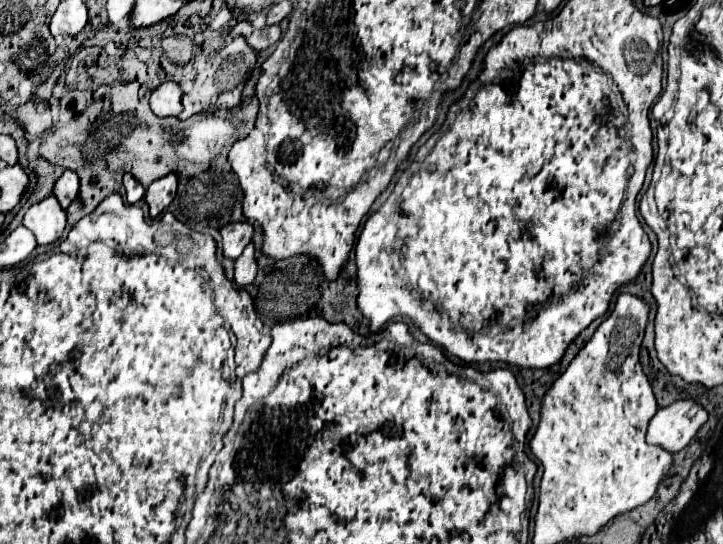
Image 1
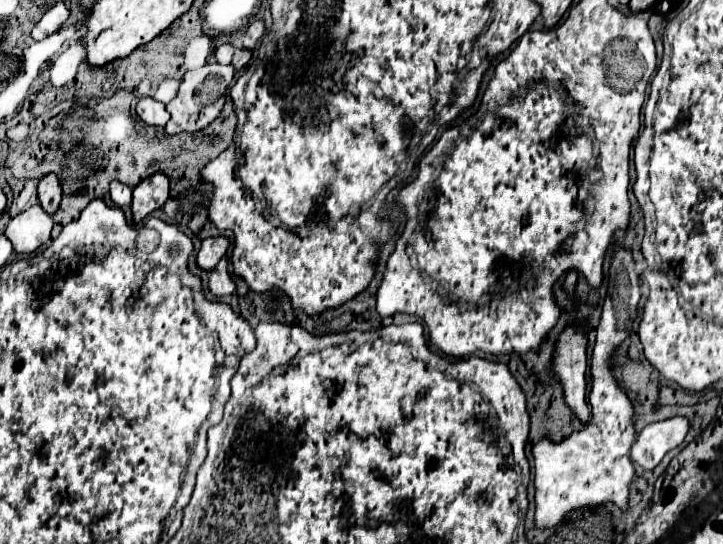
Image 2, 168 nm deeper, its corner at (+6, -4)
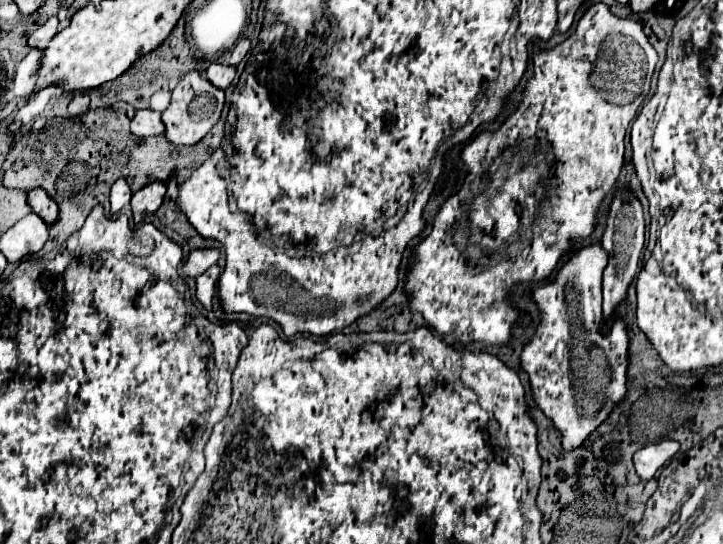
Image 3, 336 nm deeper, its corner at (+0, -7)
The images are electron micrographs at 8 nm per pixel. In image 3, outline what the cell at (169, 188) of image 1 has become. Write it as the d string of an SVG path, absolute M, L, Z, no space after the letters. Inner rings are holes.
M155 181L155 183L141 187L137 193L133 193L133 197L131 197L133 221L141 223L145 219L145 215L155 213L159 209L159 205L163 203L165 191L167 191L165 185L161 181Z

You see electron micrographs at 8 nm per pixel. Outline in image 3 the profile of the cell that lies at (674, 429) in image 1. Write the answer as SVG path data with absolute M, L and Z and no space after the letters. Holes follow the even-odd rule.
M663 439L659 443L639 449L633 455L633 463L635 463L635 471L641 477L641 481L653 479L655 471L659 467L663 467L665 461L669 461L677 451L679 451L679 443L671 441L671 439Z

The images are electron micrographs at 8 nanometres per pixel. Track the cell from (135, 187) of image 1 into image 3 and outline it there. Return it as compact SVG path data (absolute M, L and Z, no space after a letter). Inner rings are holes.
M117 179L111 187L111 213L119 213L131 201L131 189L125 179Z

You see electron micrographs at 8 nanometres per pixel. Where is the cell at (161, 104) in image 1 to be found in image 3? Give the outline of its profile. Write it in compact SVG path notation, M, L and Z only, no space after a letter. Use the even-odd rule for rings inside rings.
M143 109L135 111L135 117L131 119L131 133L137 137L151 137L151 135L163 135L165 127L161 123L161 113Z

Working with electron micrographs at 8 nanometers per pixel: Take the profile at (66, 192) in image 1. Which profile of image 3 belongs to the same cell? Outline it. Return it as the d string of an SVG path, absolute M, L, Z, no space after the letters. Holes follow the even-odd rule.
M31 189L31 191L27 193L27 203L29 203L31 211L33 211L35 215L41 215L41 219L43 219L47 225L55 223L57 213L59 213L57 203L55 203L43 189Z

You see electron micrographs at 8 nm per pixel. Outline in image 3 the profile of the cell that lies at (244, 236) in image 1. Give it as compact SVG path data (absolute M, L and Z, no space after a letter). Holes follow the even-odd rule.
M195 249L183 261L183 275L195 279L201 273L205 273L211 265L215 265L217 259L219 259L219 251L215 249Z

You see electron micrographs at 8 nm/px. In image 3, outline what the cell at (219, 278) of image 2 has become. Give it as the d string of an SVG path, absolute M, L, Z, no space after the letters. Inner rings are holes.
M213 265L209 271L205 271L203 275L199 275L195 281L197 281L197 299L201 301L201 305L205 309L211 311L211 305L213 305L213 297L215 297L215 283L219 279L219 267Z

